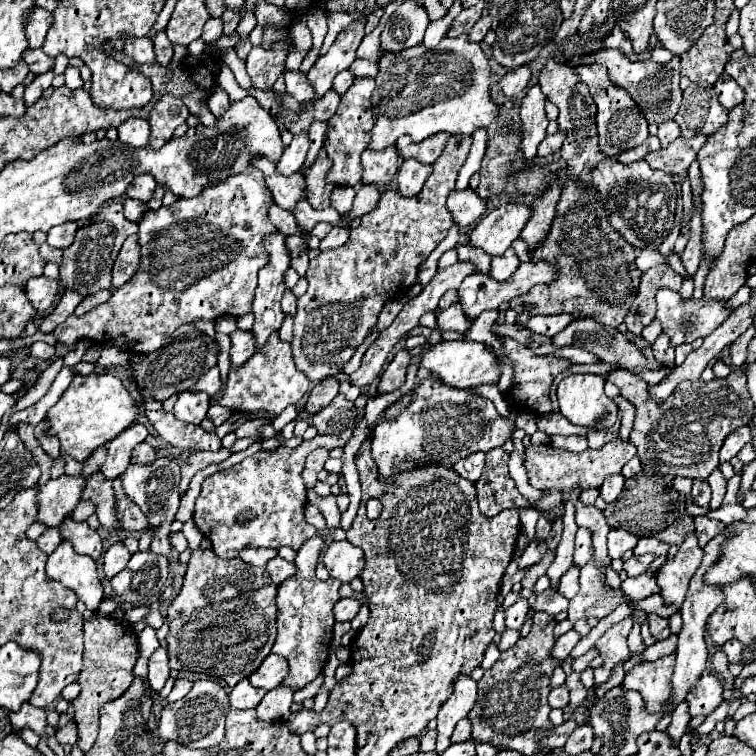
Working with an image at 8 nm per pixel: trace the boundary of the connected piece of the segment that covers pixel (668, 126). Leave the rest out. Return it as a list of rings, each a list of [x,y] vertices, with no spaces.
[[[669,120],[669,122],[659,126],[659,134],[657,136],[661,140],[661,146],[667,146],[667,144],[671,144],[679,136],[679,126],[673,120]]]

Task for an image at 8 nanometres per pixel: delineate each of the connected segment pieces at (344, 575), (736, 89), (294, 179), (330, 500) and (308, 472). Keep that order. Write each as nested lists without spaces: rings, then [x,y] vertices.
[[[333,540],[331,544],[327,544],[321,552],[321,562],[325,564],[331,578],[337,578],[341,582],[351,582],[353,578],[357,578],[365,566],[363,552],[347,540]]]
[[[721,74],[721,78],[715,82],[715,92],[717,92],[717,98],[719,102],[731,110],[739,104],[739,100],[743,100],[743,90],[741,86],[737,86],[737,82],[729,76],[729,74]]]
[[[263,154],[251,156],[251,164],[265,174],[265,182],[267,182],[267,188],[271,190],[271,194],[273,194],[273,202],[279,204],[281,208],[293,210],[297,200],[307,196],[305,178],[299,172],[291,174],[291,176],[281,176],[275,170],[275,162],[265,158]]]
[[[311,492],[311,494],[307,494],[307,496],[309,496],[309,504],[313,504],[313,506],[317,506],[317,508],[321,510],[321,514],[323,514],[325,520],[327,520],[327,524],[339,526],[341,512],[339,512],[339,508],[337,508],[337,502],[335,502],[335,496],[333,496],[333,494],[327,496],[327,498],[319,498],[315,492]]]
[[[317,448],[313,450],[307,460],[305,460],[305,468],[303,468],[303,480],[305,480],[305,486],[307,490],[313,490],[315,484],[317,484],[317,474],[323,470],[323,464],[325,460],[329,458],[329,454],[323,454],[323,448]]]

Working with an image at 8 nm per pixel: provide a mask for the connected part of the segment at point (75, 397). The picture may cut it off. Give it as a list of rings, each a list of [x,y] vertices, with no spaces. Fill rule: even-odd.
[[[89,374],[75,376],[69,388],[61,394],[59,402],[47,410],[43,422],[49,424],[45,430],[49,436],[61,440],[61,452],[83,462],[95,448],[107,444],[125,428],[137,420],[137,408],[123,382],[113,374]]]

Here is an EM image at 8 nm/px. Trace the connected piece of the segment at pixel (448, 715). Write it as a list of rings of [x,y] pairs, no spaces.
[[[457,674],[455,682],[453,682],[453,694],[447,698],[447,702],[443,702],[443,706],[439,708],[437,714],[437,752],[441,754],[449,744],[451,744],[451,732],[455,728],[455,724],[465,718],[469,714],[469,710],[475,704],[475,696],[477,696],[477,684],[471,676],[465,674]]]

